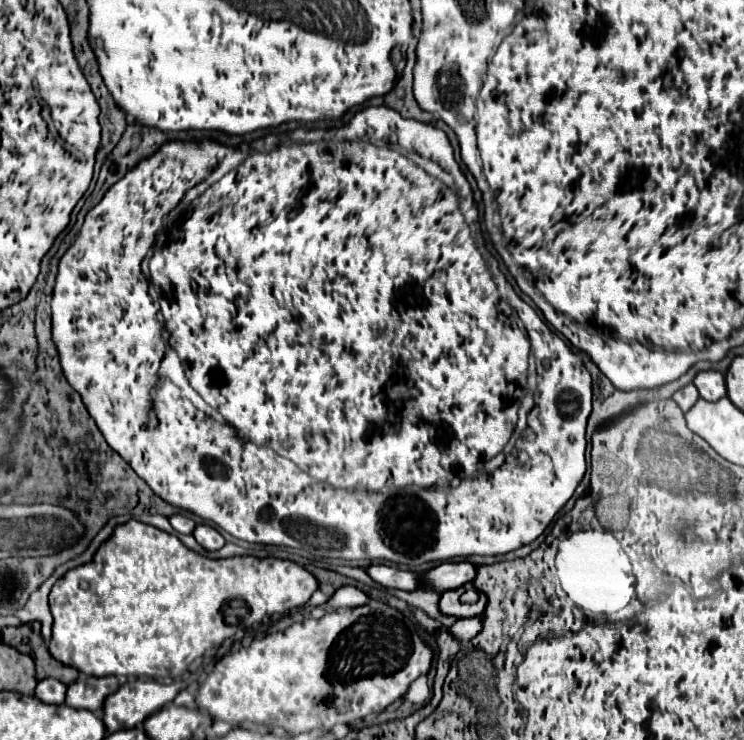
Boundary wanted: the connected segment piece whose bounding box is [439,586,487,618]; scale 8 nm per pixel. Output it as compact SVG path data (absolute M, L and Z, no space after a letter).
M455 588L455 590L447 590L443 592L441 596L441 612L449 614L449 616L455 616L455 618L467 618L467 616L477 616L477 614L483 614L485 606L487 606L487 596L481 594L477 602L473 604L467 604L467 602L461 602L461 594L465 592L465 588Z

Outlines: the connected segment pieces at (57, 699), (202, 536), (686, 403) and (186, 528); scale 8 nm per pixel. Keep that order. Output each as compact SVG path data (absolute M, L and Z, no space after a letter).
M47 678L37 684L35 696L47 704L63 704L65 692L67 692L67 686L63 682L59 682L55 678Z
M197 526L193 536L207 550L219 550L225 544L225 538L215 528L211 528L211 526Z
M687 384L685 388L681 388L681 390L677 390L677 392L673 394L673 400L679 404L679 408L681 408L683 412L687 412L687 410L699 400L697 388L695 388L693 384Z
M181 514L171 516L169 522L171 522L171 526L173 526L179 534L193 534L193 530L195 530L195 522L193 522L191 518L181 516Z

